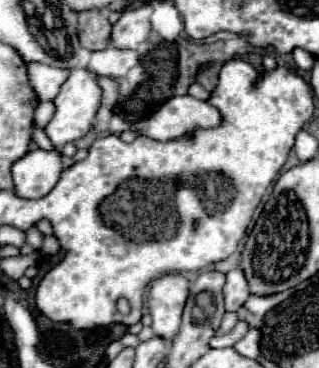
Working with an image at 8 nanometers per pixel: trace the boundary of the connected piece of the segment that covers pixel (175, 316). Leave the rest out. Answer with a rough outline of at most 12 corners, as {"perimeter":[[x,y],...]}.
{"perimeter":[[165,274],[151,282],[153,332],[171,340],[181,324],[189,280]]}

